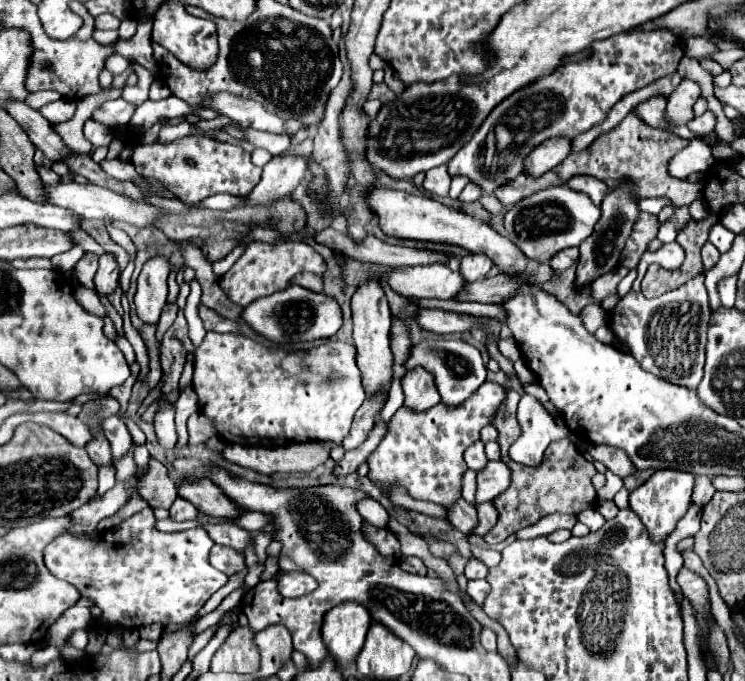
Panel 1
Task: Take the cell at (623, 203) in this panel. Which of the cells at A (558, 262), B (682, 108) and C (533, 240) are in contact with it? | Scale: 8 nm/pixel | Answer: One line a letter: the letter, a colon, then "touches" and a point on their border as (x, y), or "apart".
A: touches (578, 255)
B: apart
C: touches (593, 228)

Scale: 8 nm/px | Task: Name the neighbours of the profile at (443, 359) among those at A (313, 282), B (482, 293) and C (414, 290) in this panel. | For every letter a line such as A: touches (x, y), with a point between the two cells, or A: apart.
A: apart
B: apart
C: apart

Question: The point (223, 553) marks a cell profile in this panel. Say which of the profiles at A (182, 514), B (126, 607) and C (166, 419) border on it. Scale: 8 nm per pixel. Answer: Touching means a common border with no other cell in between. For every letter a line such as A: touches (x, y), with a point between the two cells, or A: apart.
A: apart
B: touches (213, 565)
C: apart

